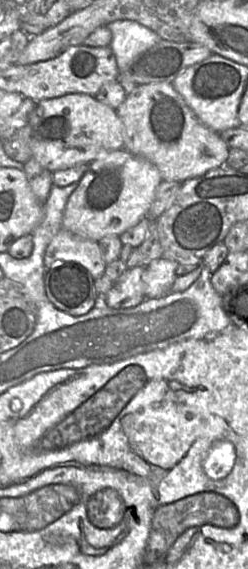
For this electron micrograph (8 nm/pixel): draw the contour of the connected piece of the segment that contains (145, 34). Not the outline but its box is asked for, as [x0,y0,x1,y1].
[107,20,161,94]

